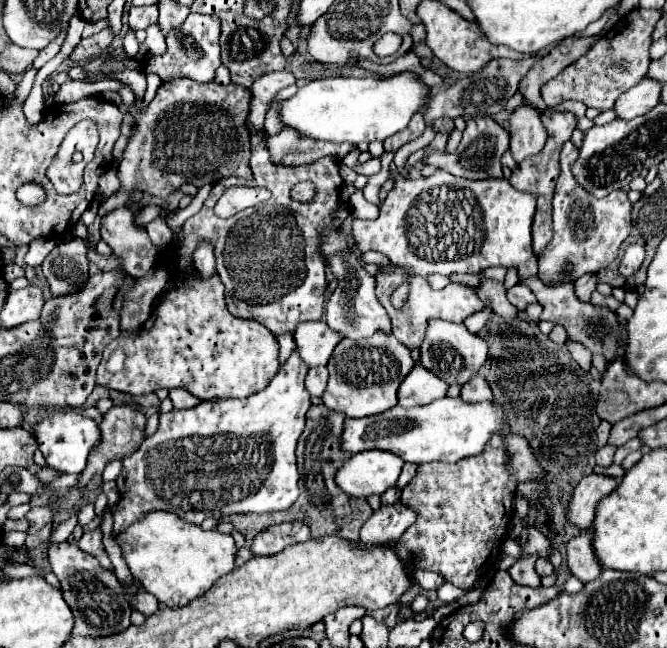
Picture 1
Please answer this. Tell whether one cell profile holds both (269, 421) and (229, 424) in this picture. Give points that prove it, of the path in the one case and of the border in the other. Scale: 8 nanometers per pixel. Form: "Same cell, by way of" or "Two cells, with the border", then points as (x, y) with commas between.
Same cell, by way of (251, 418)

